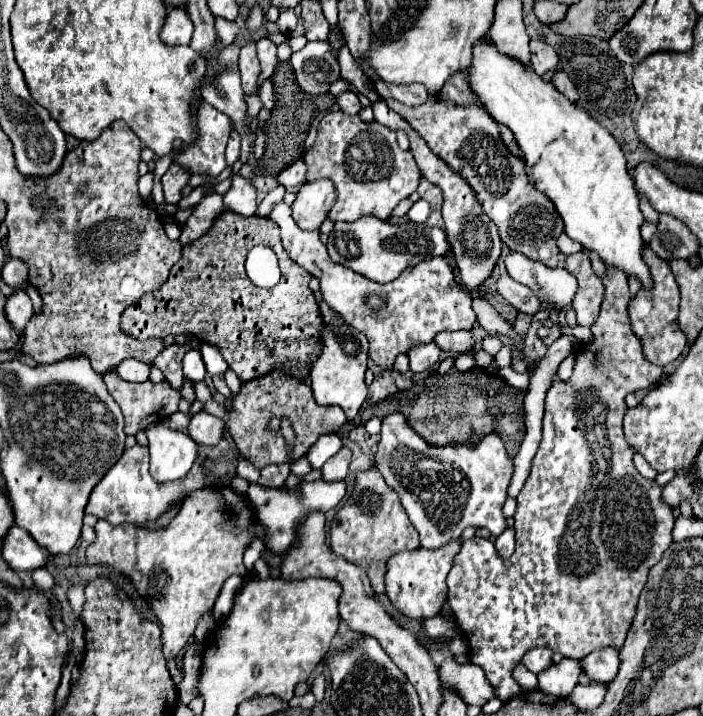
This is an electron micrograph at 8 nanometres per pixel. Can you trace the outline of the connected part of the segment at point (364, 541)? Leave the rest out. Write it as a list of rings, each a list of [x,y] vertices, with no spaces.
[[[368,468],[358,474],[352,496],[336,512],[336,518],[332,522],[330,546],[334,554],[346,558],[352,564],[362,566],[368,572],[372,590],[376,594],[384,592],[384,570],[388,558],[402,550],[420,548],[418,532],[406,516],[398,494],[386,484],[386,480],[376,468]]]

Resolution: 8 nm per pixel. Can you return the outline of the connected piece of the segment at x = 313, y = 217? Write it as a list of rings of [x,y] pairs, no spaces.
[[[314,180],[306,182],[292,204],[294,220],[304,230],[318,230],[326,220],[328,210],[336,202],[336,188],[330,180]]]

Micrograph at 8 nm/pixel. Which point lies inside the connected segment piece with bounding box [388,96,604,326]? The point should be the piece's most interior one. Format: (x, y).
(466, 137)

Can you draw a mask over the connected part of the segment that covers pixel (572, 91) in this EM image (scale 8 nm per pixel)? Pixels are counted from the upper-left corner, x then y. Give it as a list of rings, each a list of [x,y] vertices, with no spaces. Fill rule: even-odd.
[[[556,72],[556,74],[552,76],[552,84],[554,84],[556,90],[558,90],[560,94],[564,94],[570,102],[576,102],[576,100],[578,100],[576,88],[574,88],[574,84],[570,82],[570,78],[568,78],[566,72]]]

